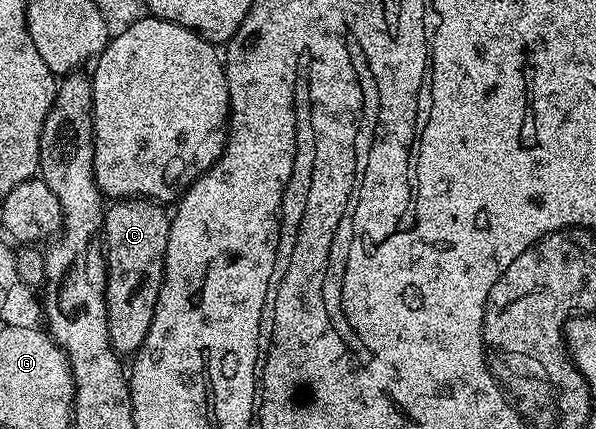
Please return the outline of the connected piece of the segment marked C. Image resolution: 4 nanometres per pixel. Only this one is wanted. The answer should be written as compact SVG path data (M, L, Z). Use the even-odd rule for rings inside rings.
M123 198L105 210L105 306L108 308L109 339L120 355L136 353L151 328L155 304L165 275L170 211L147 198Z

